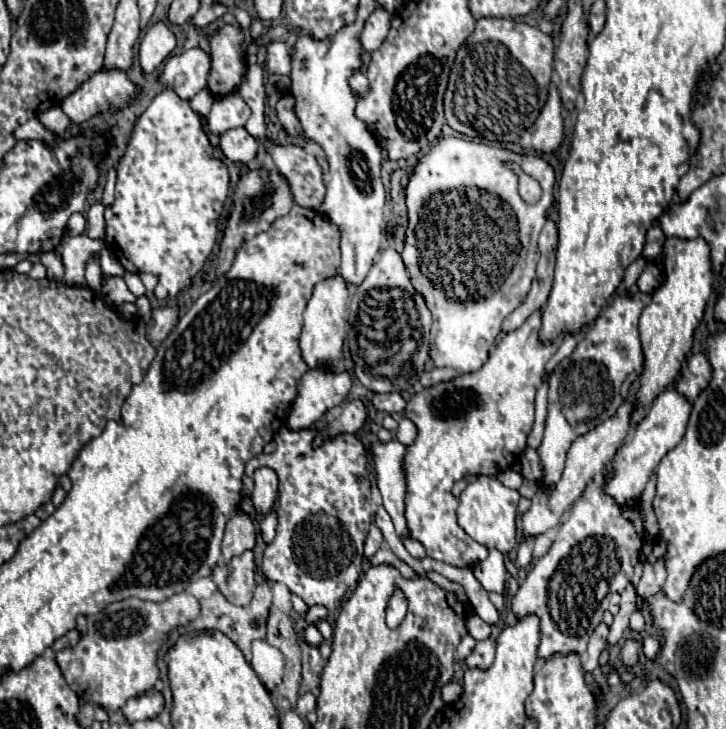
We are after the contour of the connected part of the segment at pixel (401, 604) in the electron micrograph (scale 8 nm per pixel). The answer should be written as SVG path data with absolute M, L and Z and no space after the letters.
M395 590L389 598L389 604L387 604L387 626L391 630L395 630L407 616L407 598L403 594L403 590Z

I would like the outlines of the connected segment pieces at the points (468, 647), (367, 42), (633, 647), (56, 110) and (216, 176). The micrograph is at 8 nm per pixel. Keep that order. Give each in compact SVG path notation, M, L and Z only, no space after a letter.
M469 634L463 636L461 642L459 642L459 646L457 646L457 658L459 658L459 660L465 660L465 658L471 654L473 646L475 646L475 640L473 640Z
M383 8L375 10L375 14L371 14L365 20L363 30L359 34L361 48L367 50L367 52L375 52L383 44L383 40L387 38L389 26L391 26L391 14L387 10L383 10Z
M627 638L621 644L621 664L623 666L637 666L639 650L641 650L641 642L637 638Z
M53 106L53 108L45 110L45 112L41 112L39 120L43 122L45 128L51 128L51 130L55 130L59 134L63 134L67 124L69 124L69 118L63 114L63 110L59 106Z
M173 88L157 94L151 106L139 116L133 140L117 168L117 192L113 206L105 208L105 244L129 272L151 272L159 276L155 296L173 298L185 288L209 258L217 238L217 218L229 194L229 172L221 160L213 158L213 148L203 132L199 114L181 100Z

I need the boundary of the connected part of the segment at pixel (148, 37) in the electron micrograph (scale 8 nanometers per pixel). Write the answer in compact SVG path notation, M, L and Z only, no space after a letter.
M155 22L145 32L145 36L139 44L141 72L145 76L155 72L165 62L165 58L169 58L169 54L175 50L175 46L177 46L177 38L169 30L169 26L165 22Z

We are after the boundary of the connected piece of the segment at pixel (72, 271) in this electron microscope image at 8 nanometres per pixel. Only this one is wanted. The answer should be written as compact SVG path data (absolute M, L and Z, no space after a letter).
M87 234L81 236L63 236L63 242L55 248L55 252L61 256L61 262L65 266L65 278L63 282L69 286L83 286L85 284L85 264L91 254L101 252L103 242L91 240Z

